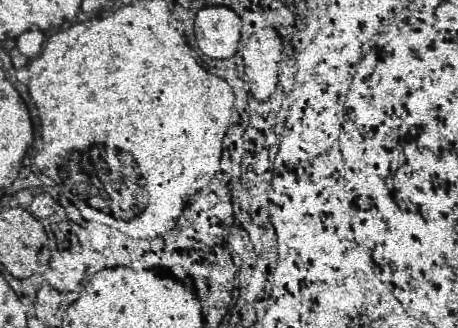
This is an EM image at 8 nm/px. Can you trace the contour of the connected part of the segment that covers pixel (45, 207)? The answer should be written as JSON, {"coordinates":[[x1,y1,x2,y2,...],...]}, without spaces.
{"coordinates":[[36,194,30,202,30,212,40,220,48,220,48,216,52,214,52,200,48,198,48,194]]}

